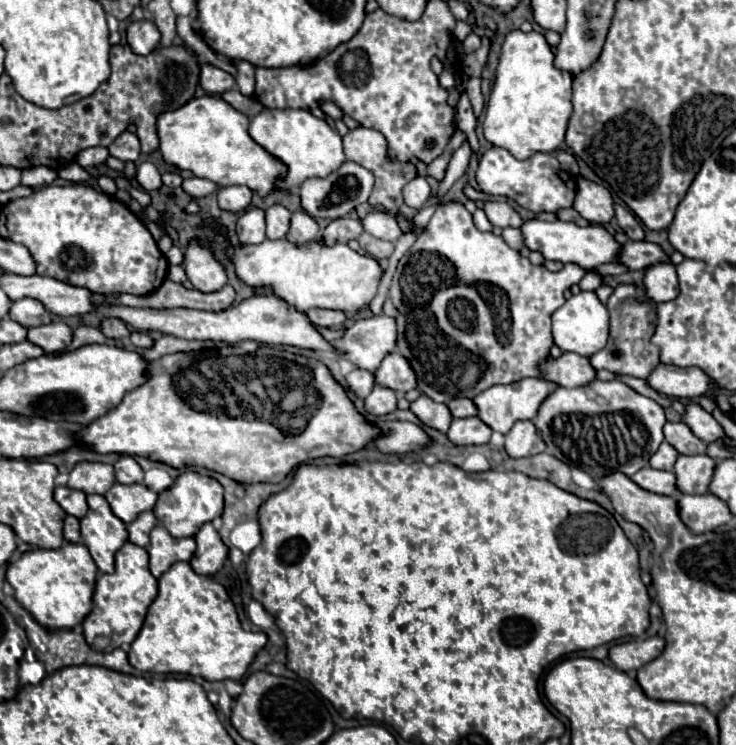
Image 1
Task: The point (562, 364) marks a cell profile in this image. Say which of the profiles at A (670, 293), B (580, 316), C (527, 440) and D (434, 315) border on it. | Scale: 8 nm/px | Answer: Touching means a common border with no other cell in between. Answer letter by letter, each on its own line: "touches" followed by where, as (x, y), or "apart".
A: apart
B: touches (576, 353)
C: apart
D: touches (541, 365)

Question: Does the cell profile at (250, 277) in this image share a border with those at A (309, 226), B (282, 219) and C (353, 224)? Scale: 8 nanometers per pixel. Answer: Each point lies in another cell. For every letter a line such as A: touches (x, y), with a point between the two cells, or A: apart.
A: touches (301, 243)
B: touches (275, 239)
C: touches (332, 244)

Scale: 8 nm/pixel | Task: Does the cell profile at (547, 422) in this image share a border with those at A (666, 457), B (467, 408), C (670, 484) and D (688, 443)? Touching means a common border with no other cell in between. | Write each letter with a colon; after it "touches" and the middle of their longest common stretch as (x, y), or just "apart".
A: touches (653, 453)
B: apart
C: touches (638, 470)
D: touches (663, 431)

